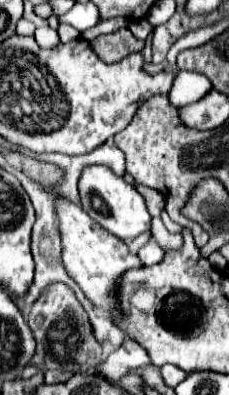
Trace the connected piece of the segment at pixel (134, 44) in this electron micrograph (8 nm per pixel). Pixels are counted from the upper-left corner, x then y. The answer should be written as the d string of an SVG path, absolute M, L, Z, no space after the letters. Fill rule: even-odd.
M120 28L112 34L102 34L94 40L90 40L90 46L98 54L100 60L112 64L132 52L140 52L144 48L144 40L134 38L128 28Z

